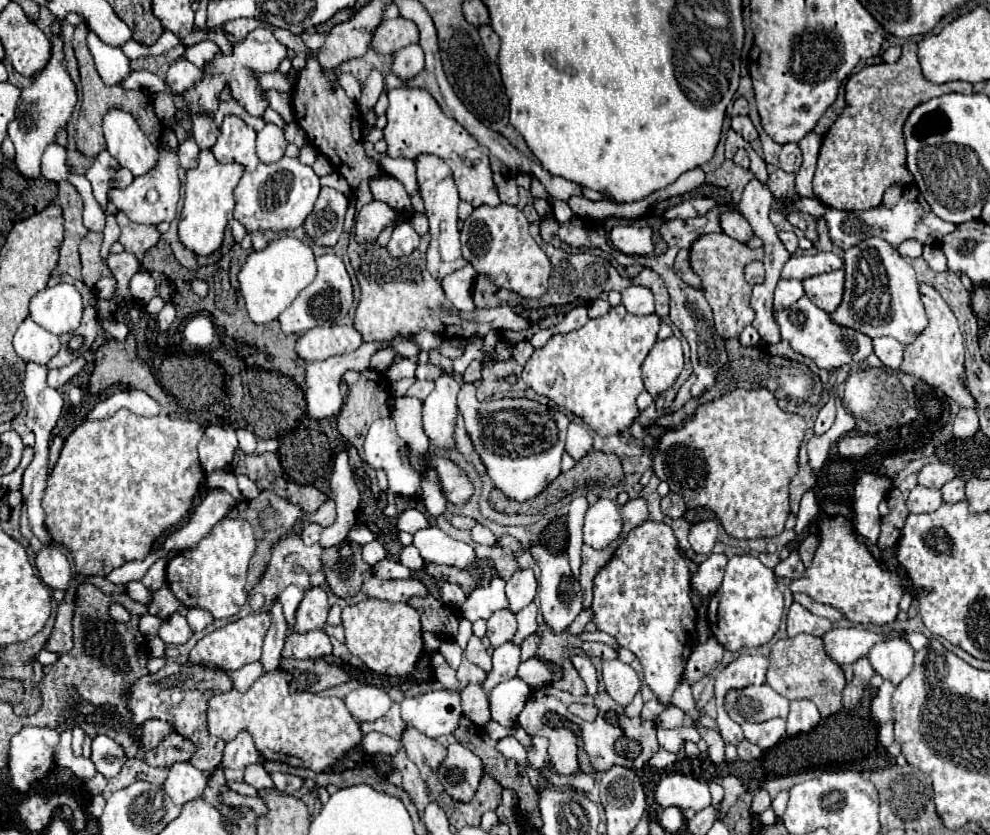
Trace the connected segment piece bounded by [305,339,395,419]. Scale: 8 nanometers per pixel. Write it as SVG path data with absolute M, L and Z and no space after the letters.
M395 339L391 341L369 341L369 343L363 343L357 351L353 351L351 355L337 355L337 357L331 357L331 359L323 359L323 361L311 361L307 363L307 391L305 391L305 399L307 399L307 415L313 417L313 419L323 419L323 417L333 417L339 413L341 405L343 405L343 397L341 397L341 391L339 391L339 383L341 383L341 377L345 371L349 369L367 369L369 367L369 361L371 357L389 347Z

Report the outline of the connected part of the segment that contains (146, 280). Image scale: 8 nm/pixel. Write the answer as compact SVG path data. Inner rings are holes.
M135 273L129 283L129 289L131 295L141 303L149 303L151 297L155 297L155 281L151 273Z

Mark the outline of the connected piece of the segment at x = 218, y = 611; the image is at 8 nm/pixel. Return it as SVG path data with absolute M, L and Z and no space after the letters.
M221 519L213 531L195 547L181 551L167 563L167 583L169 589L175 593L175 597L187 605L187 607L203 607L207 609L215 619L229 619L241 611L241 607L247 601L245 593L245 579L247 579L247 565L251 555L255 553L255 539L253 529L245 519Z

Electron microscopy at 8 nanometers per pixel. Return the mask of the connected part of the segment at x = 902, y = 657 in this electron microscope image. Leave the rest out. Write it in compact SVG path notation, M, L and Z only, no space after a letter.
M887 639L883 643L877 643L867 653L867 659L875 673L879 673L883 679L893 681L899 685L913 667L913 647L903 639Z

